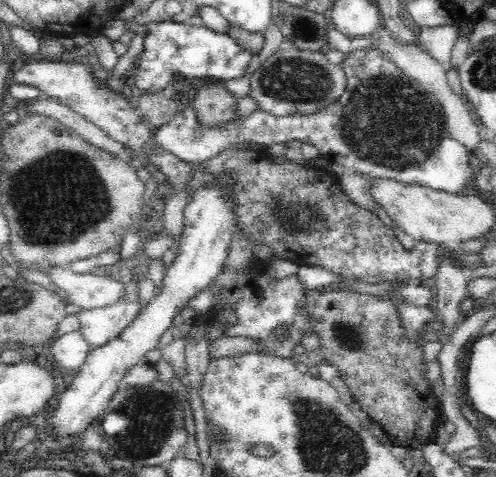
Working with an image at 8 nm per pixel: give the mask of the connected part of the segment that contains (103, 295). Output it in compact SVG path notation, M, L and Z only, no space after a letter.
M56 268L48 276L66 292L70 303L82 309L112 304L122 292L122 284L115 277L100 277L90 272L78 274L70 268Z

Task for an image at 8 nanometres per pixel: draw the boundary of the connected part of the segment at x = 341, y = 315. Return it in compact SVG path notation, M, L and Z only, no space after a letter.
M317 289L305 291L304 299L298 300L294 310L296 316L305 318L305 322L311 326L311 332L318 344L314 351L320 356L320 360L333 368L335 374L344 380L354 402L358 402L361 410L366 412L372 422L384 430L390 444L411 450L435 442L438 427L443 426L444 420L440 399L428 374L430 363L424 358L422 341L414 340L408 335L406 327L402 325L400 313L392 303L347 289L322 293Z

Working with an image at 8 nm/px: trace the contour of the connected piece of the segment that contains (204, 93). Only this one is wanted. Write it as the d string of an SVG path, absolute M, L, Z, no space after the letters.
M202 81L202 84L204 86L196 88L192 103L204 125L223 123L236 113L240 100L228 91L226 85L206 84L205 81Z

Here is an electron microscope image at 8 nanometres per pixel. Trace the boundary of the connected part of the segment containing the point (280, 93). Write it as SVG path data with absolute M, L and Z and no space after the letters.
M294 47L277 50L250 74L252 97L258 99L262 110L276 116L312 116L312 114L324 112L340 100L340 96L346 90L346 84L348 84L348 77L344 69L341 65L330 62L326 53L302 51Z

